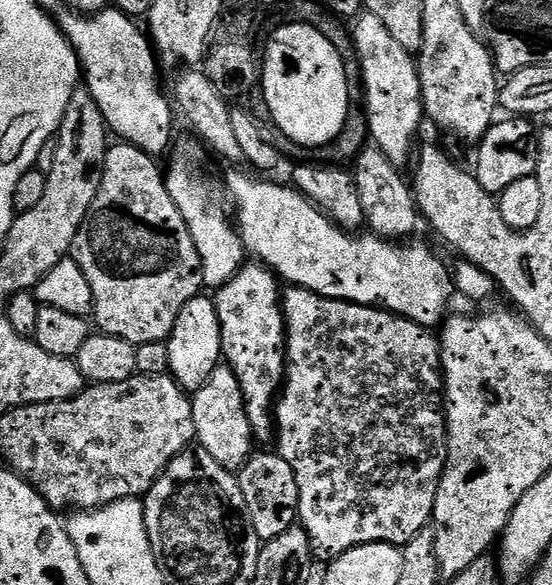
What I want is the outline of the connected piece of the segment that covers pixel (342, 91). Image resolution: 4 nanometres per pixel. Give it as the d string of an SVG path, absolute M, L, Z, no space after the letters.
M281 25L269 34L264 47L266 57L264 53L260 61L260 88L262 87L262 97L270 108L270 117L278 128L277 132L307 149L333 145L346 126L352 108L352 86L348 83L346 68L336 47L332 47L332 43L328 43L328 39L324 39L324 35L320 35L320 31L310 25Z

